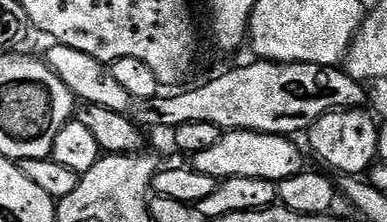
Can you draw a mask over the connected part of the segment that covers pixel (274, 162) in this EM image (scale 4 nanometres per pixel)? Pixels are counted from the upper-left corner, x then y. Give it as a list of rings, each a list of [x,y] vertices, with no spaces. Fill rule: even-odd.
[[[232,129],[223,132],[222,138],[205,151],[193,154],[192,167],[218,181],[236,179],[268,179],[272,182],[292,179],[292,175],[303,172],[302,153],[298,150],[297,140],[281,133],[261,133]]]

